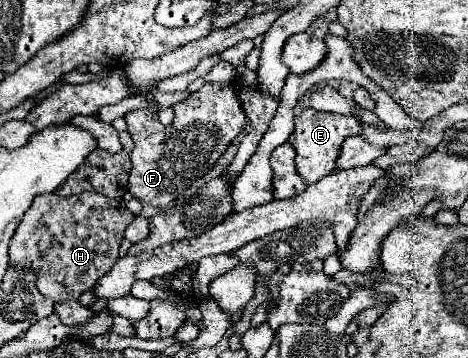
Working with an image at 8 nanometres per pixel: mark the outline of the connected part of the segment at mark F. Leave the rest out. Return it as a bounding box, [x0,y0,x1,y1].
[124,80,248,210]

